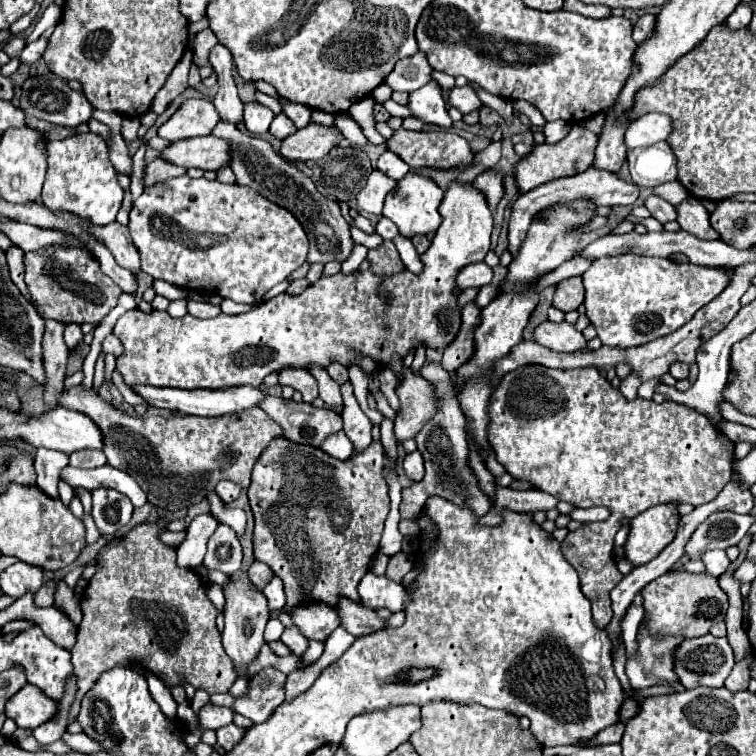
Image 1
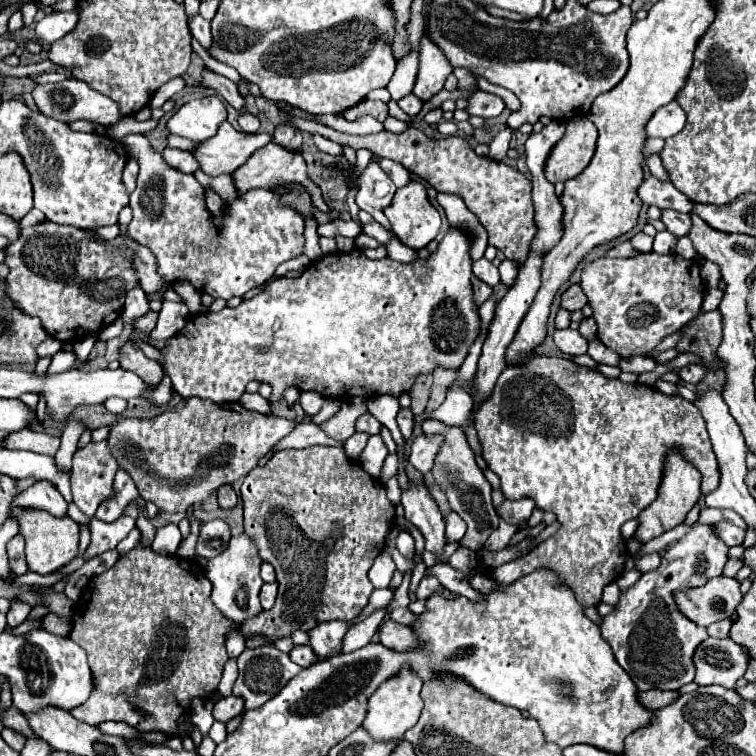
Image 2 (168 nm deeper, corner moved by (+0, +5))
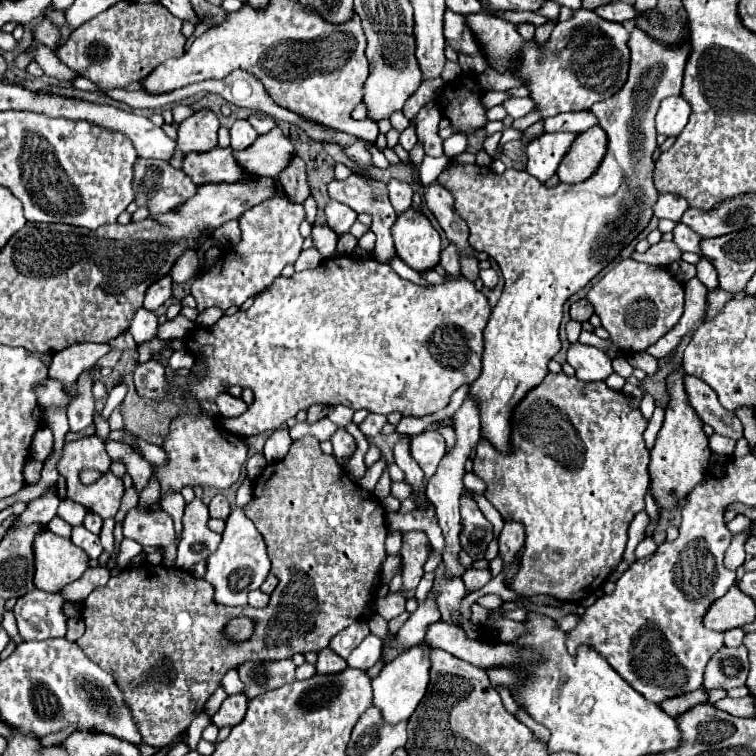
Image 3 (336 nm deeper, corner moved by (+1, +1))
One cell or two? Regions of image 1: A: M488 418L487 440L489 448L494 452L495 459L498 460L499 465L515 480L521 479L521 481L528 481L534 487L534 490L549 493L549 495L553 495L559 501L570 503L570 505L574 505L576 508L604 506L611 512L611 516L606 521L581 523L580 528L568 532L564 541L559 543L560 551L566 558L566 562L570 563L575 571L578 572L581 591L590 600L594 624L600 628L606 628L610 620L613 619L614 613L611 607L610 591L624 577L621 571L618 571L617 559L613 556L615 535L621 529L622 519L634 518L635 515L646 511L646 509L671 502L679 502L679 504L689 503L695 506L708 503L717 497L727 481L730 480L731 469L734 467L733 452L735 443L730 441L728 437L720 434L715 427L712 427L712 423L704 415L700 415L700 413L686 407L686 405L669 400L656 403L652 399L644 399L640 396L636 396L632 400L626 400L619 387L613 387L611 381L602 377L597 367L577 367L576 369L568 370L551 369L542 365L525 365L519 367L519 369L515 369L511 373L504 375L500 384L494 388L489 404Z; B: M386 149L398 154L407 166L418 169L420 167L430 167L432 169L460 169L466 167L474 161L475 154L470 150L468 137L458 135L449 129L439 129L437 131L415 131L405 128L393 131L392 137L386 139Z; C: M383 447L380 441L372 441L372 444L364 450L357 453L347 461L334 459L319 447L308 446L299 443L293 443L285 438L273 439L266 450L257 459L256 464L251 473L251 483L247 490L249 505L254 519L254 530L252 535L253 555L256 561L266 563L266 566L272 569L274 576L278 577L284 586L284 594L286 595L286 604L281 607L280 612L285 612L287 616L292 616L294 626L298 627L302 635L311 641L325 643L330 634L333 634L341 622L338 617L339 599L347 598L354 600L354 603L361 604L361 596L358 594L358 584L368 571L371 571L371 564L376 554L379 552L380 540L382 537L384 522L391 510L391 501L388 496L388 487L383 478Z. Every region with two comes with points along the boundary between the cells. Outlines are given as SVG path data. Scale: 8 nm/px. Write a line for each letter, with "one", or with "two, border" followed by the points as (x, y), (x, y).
A: one
B: one
C: two, border (336, 610), (323, 602), (305, 602), (299, 605), (291, 615)

